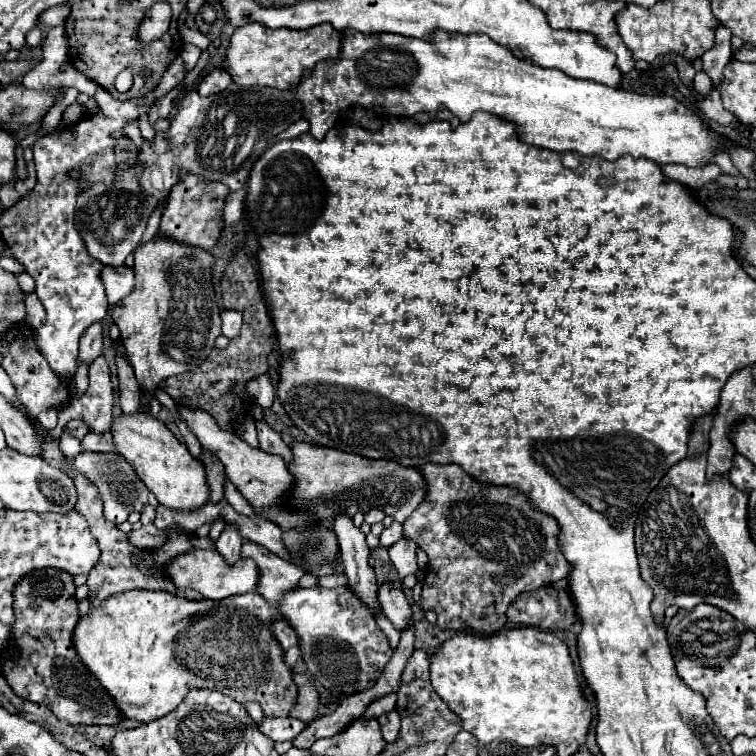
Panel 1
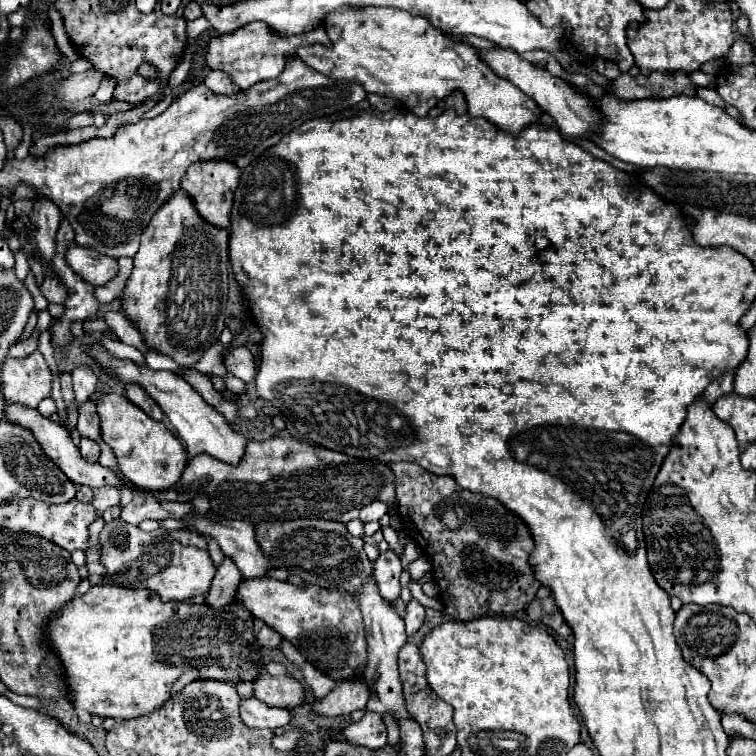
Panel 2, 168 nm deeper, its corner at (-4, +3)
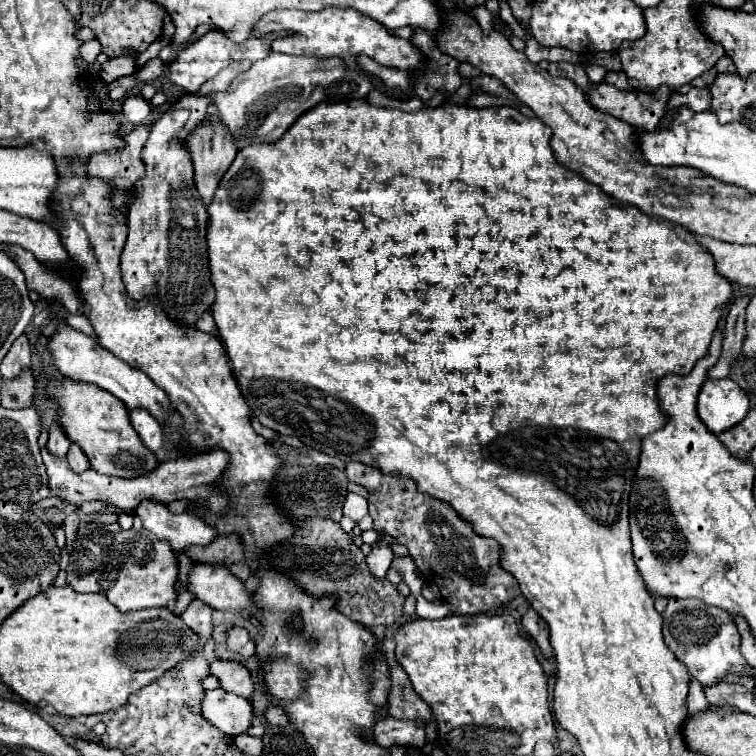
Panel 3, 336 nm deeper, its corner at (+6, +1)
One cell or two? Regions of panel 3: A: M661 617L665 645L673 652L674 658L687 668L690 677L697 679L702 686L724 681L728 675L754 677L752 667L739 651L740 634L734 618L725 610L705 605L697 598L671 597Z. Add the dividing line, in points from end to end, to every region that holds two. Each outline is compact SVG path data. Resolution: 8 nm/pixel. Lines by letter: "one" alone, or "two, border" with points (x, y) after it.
A: one

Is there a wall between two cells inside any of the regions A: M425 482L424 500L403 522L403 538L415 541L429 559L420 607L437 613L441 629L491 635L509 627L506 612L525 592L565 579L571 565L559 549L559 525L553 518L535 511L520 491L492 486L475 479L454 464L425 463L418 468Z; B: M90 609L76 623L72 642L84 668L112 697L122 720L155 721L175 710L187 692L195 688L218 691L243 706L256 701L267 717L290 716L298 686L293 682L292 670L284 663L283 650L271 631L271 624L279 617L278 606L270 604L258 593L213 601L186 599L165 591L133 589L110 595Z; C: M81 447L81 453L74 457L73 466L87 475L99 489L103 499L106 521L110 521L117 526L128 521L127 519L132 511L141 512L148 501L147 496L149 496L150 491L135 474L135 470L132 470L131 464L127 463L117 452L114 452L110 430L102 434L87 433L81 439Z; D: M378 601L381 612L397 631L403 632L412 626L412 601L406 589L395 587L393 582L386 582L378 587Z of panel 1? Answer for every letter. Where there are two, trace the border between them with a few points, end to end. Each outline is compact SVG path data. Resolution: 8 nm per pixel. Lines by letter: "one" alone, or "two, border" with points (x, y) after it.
A: one
B: one
C: two, border (113, 450), (102, 453), (82, 451)
D: one

